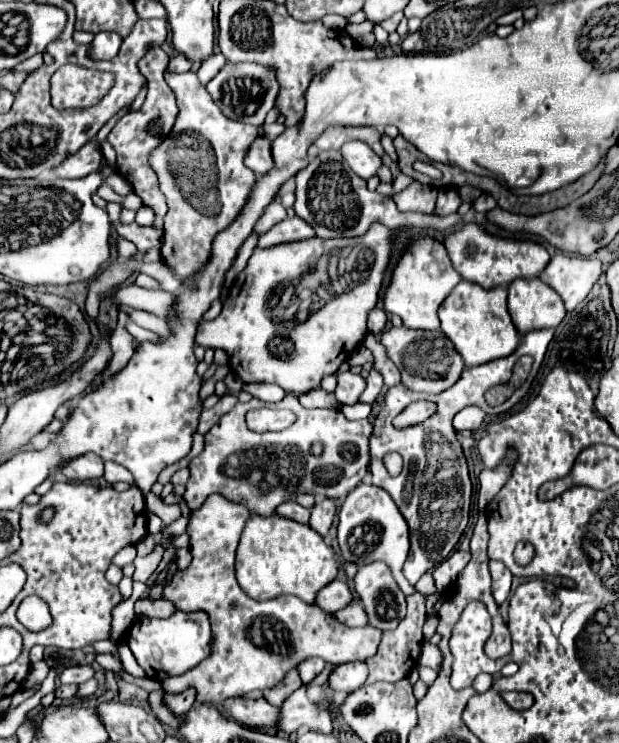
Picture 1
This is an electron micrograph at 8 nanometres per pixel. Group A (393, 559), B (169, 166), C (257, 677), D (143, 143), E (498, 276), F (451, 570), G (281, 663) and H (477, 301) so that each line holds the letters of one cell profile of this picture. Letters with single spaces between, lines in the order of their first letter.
A
B
C G
D
E
F
H

